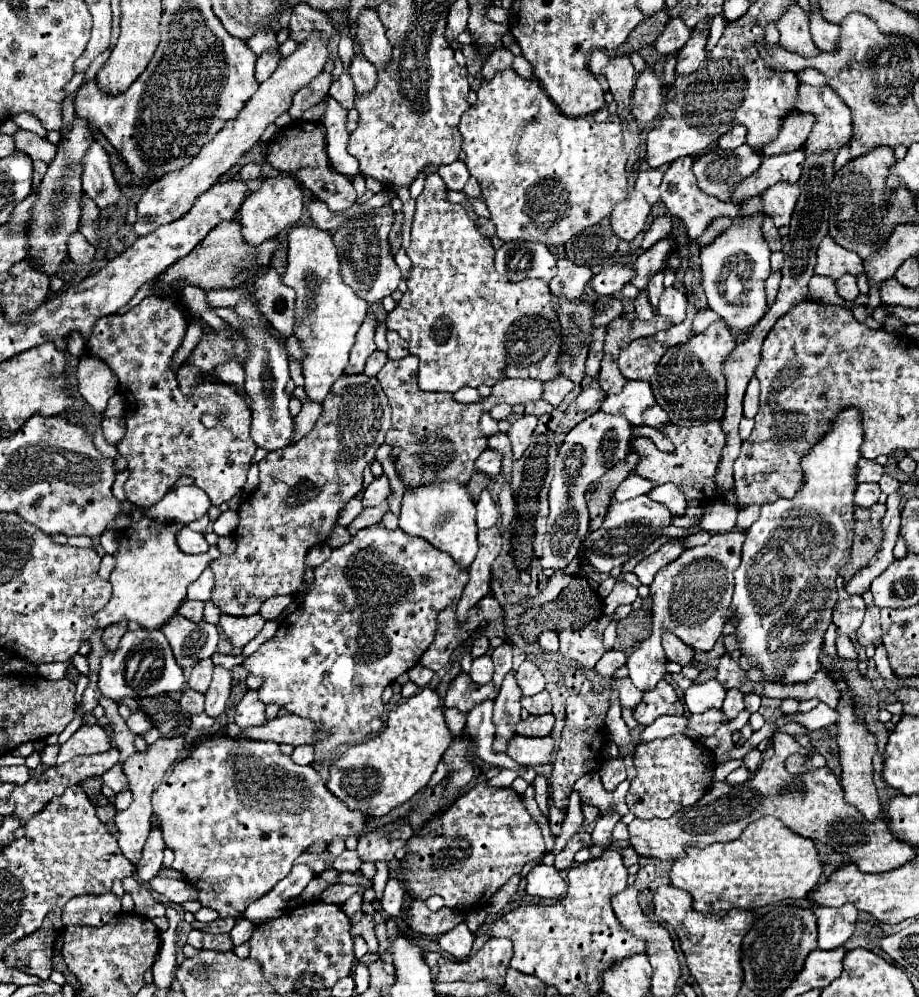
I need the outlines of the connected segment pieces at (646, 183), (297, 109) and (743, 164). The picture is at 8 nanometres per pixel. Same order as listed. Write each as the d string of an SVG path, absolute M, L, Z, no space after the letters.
M639 169L637 171L637 181L635 181L635 189L641 191L645 195L645 199L655 205L659 201L659 185L663 179L663 171L661 169Z
M323 71L321 75L317 75L309 85L305 85L299 93L295 93L293 105L291 105L291 109L289 109L289 115L291 115L295 121L299 121L299 119L301 119L301 113L303 113L305 109L309 109L309 107L321 103L321 101L327 97L331 83L333 83L333 75L331 75L331 73L325 73L325 71Z
M745 143L733 151L721 151L717 155L715 151L709 151L699 155L693 163L693 173L697 177L697 185L707 195L717 197L719 201L729 201L729 187L755 173L759 165L761 155Z

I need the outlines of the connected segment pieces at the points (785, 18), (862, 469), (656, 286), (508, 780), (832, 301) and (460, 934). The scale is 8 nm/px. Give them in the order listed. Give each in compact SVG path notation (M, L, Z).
M791 1L783 15L777 19L777 29L781 33L779 43L789 47L789 51L797 51L801 55L817 53L817 47L813 45L809 33L809 17L797 5L797 1Z
M861 459L861 461L857 463L857 477L859 477L859 483L865 483L865 481L877 483L883 475L885 475L883 465L879 465L879 463L875 463L875 461Z
M663 271L655 273L655 275L651 277L651 281L649 281L647 289L645 289L645 293L647 293L647 299L649 299L649 303L653 305L653 309L657 309L657 303L659 303L661 291L663 291Z
M503 769L503 771L501 771L497 777L489 779L489 781L487 781L487 785L489 785L489 787L511 787L511 783L513 783L513 779L515 779L517 775L519 775L517 771Z
M813 275L811 283L809 283L809 295L807 299L811 301L819 301L819 303L829 303L829 305L843 305L843 299L837 295L835 283L831 277L823 277L823 275Z
M459 923L449 933L443 933L437 943L443 951L447 951L453 957L467 957L471 953L473 941L475 941L475 937L469 931L467 923Z

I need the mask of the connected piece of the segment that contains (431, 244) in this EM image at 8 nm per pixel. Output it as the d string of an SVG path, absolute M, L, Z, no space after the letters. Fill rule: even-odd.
M437 173L429 175L421 195L417 197L417 211L415 211L415 221L413 221L413 231L411 231L411 243L407 247L407 255L413 261L413 269L411 269L409 279L407 279L409 289L401 297L397 307L387 317L387 329L397 331L409 343L409 353L419 359L419 387L423 391L449 391L449 393L455 393L461 387L479 387L479 385L489 385L491 387L497 381L507 379L507 377L521 377L521 379L533 377L533 379L541 379L541 381L549 381L549 379L557 377L559 373L553 369L553 365L555 365L555 359L557 359L557 353L559 353L559 347L561 347L561 335L559 335L561 329L559 329L557 313L551 309L551 303L549 303L549 297L551 297L549 287L543 281L537 281L537 279L511 283L503 275L499 275L495 271L495 263L493 263L495 249L493 249L491 241L477 231L475 223L467 217L463 205L449 203L445 197L447 197L447 187L441 181L441 177Z

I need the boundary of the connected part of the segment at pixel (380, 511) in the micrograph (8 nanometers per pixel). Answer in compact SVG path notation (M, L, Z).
M385 499L385 501L383 501L381 505L377 505L377 507L363 509L361 515L357 515L357 517L351 521L349 533L355 535L357 531L361 531L361 529L365 529L365 527L371 527L371 525L381 523L381 519L383 519L383 515L385 515L387 511L389 511L389 499Z

